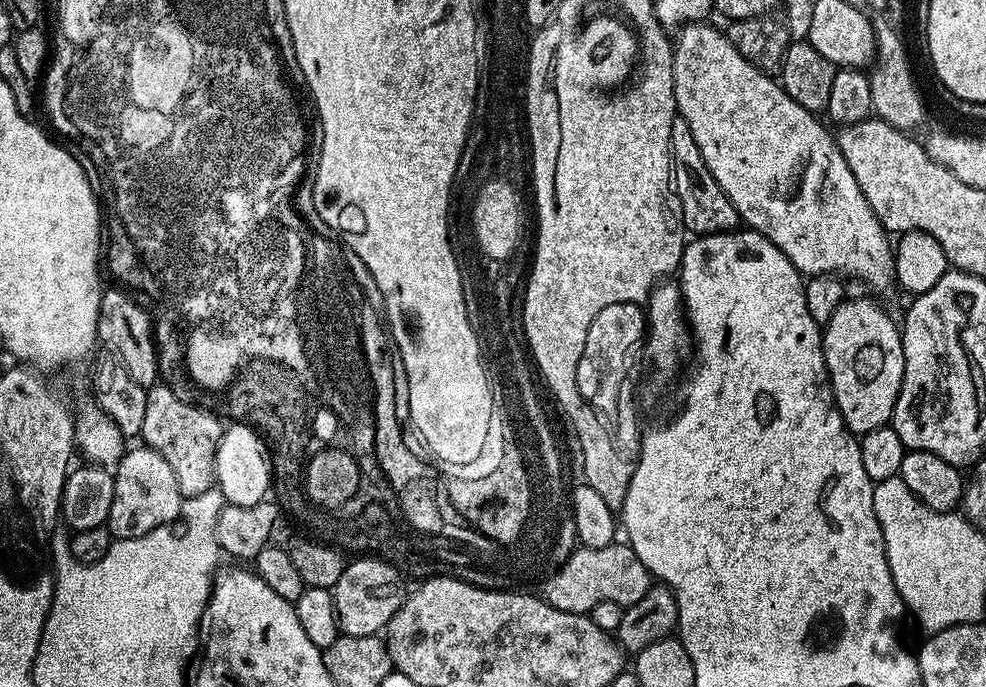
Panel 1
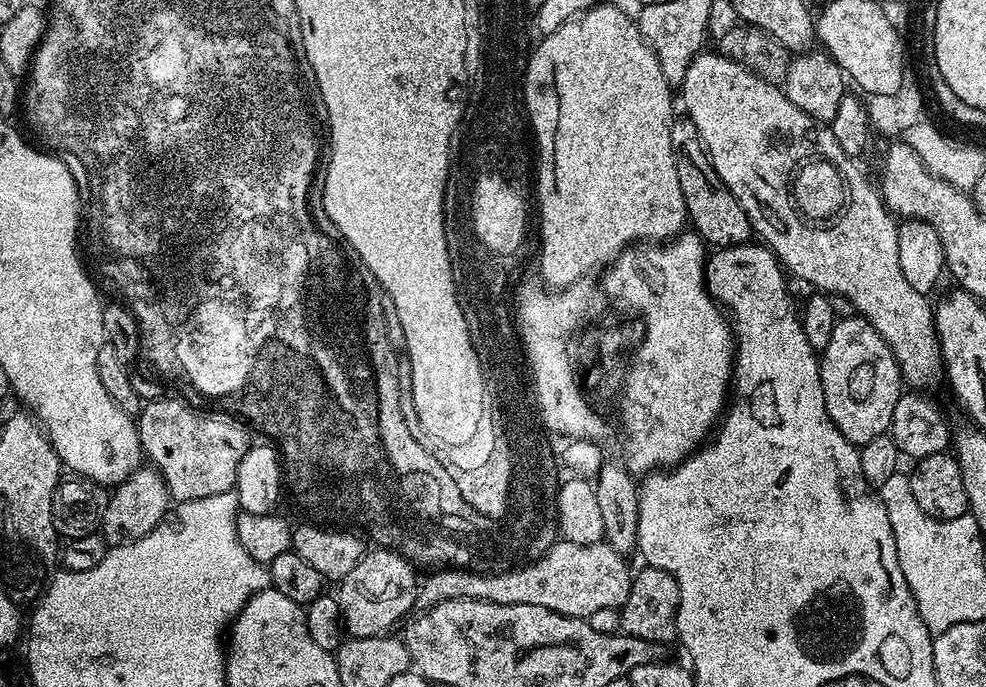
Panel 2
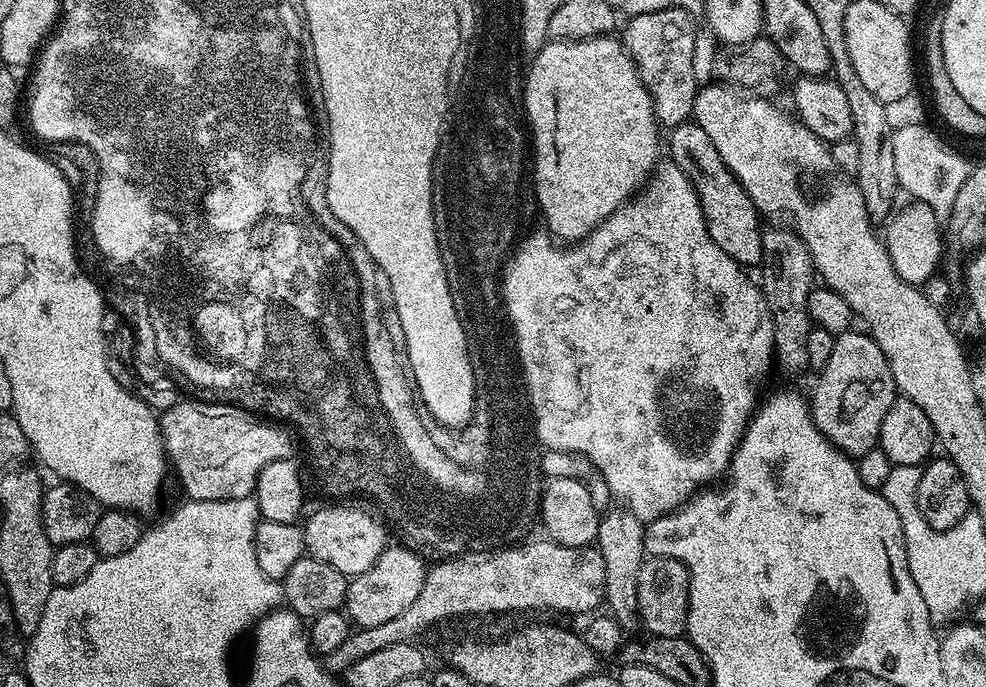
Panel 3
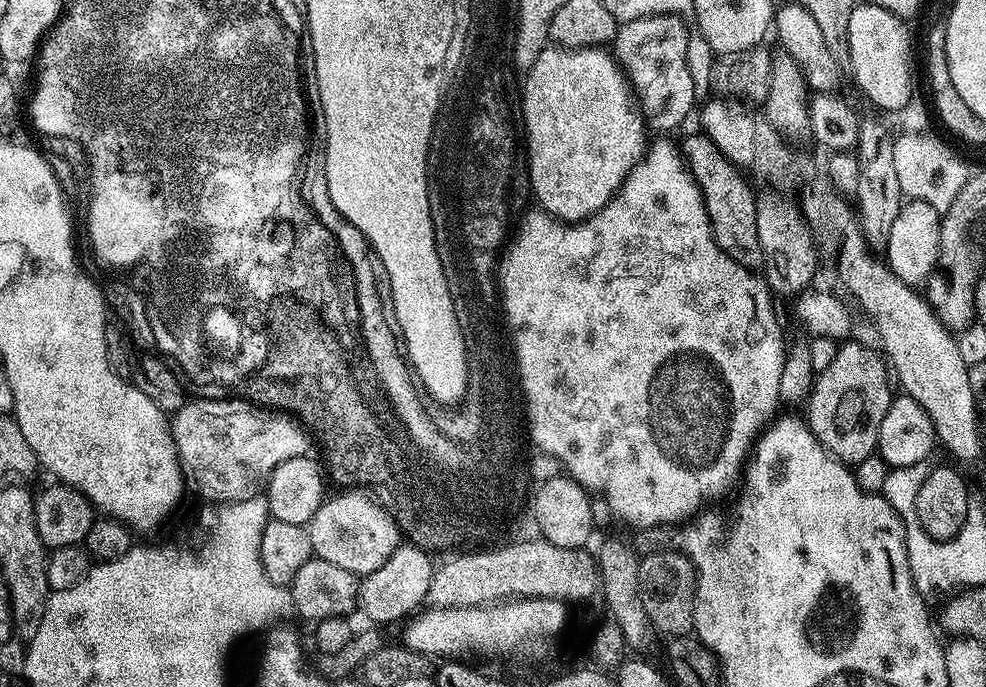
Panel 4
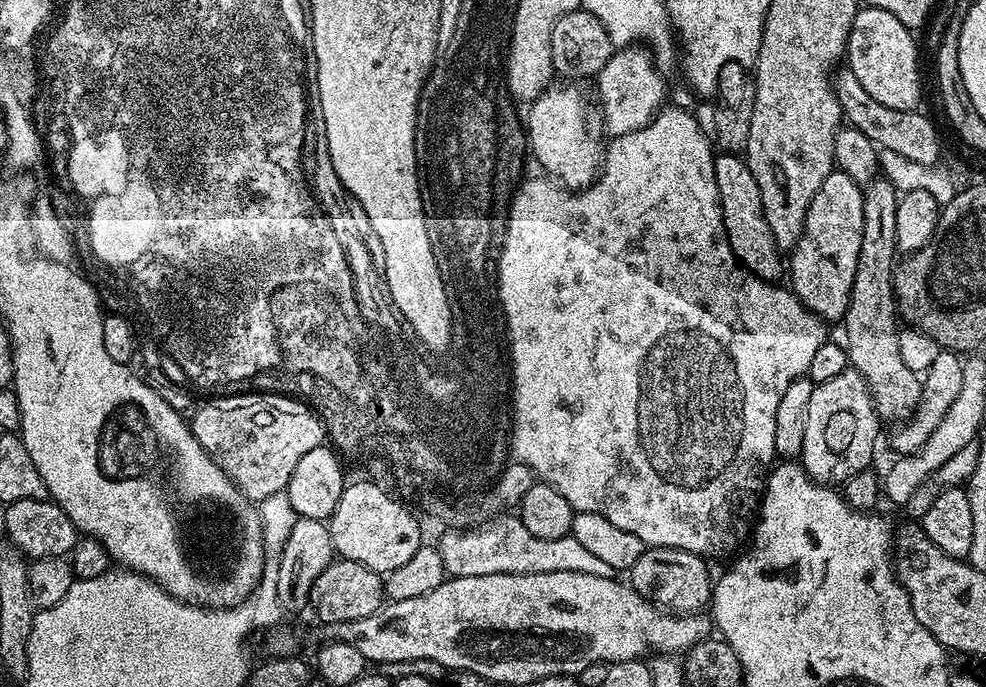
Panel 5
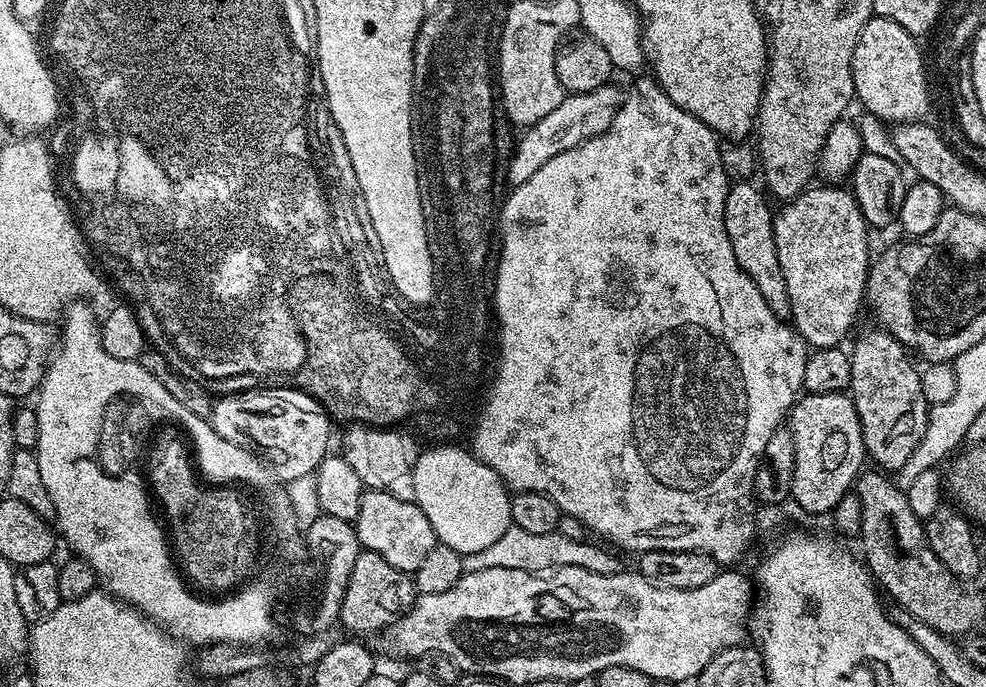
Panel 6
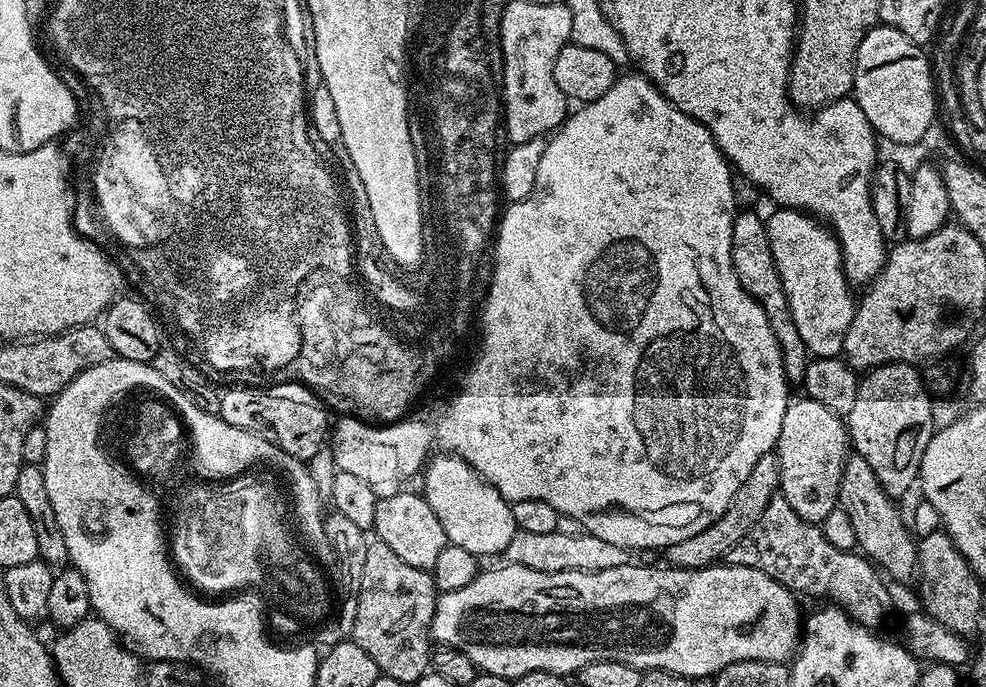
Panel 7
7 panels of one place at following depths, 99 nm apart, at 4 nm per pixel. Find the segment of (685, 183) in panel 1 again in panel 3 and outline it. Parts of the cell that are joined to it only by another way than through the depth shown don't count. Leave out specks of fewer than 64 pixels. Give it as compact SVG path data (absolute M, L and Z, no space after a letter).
M685 122L671 129L666 136L666 152L671 163L677 164L686 174L686 178L694 186L698 194L698 202L702 206L702 214L706 222L706 230L710 230L710 238L718 242L721 250L726 250L730 258L741 266L759 265L764 259L762 238L764 232L760 228L761 213L756 211L754 202L746 194L746 190L738 182L738 178L722 162L722 154L718 154L718 146L710 142L710 134L702 130L695 122Z

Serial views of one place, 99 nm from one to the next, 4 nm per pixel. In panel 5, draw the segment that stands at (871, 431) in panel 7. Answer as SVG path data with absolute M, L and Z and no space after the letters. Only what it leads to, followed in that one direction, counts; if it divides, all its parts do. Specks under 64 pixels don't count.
M877 178L872 181L863 189L864 205L862 206L862 246L860 247L860 253L858 254L858 270L854 274L854 286L852 287L852 293L850 294L850 302L848 303L848 309L844 312L844 318L842 321L842 327L844 327L844 337L842 337L842 343L845 348L848 349L848 363L855 372L862 374L862 378L868 383L868 389L870 390L870 398L874 402L874 410L881 421L888 422L888 420L896 420L895 422L903 422L912 415L912 411L918 406L918 398L920 397L920 385L922 383L921 377L916 376L916 372L910 365L904 361L904 352L900 349L900 332L896 329L898 325L898 313L896 311L896 295L892 289L892 273L896 271L896 265L898 263L898 249L896 247L896 239L898 238L898 193L896 187L893 186L888 180L883 178Z

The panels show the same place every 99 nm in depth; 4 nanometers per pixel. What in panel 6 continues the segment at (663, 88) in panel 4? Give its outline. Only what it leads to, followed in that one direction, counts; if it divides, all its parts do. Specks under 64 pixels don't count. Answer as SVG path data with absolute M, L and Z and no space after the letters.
M609 82L593 92L574 92L565 95L564 101L554 106L554 110L546 114L546 118L527 125L521 131L524 132L521 136L519 133L512 149L512 156L508 159L507 183L512 188L522 186L522 182L534 178L534 173L542 170L542 166L546 166L550 158L566 151L567 148L577 148L589 136L605 132L612 124L622 99L622 92L619 92L614 85L615 83Z

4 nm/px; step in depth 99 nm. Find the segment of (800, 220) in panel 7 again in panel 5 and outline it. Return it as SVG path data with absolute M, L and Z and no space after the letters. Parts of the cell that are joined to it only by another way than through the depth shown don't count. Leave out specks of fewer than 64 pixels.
M834 170L818 186L818 194L806 210L806 222L796 247L791 249L791 291L804 303L809 312L825 322L843 321L854 286L854 274L858 270L858 254L862 246L862 206L864 194L850 174Z

